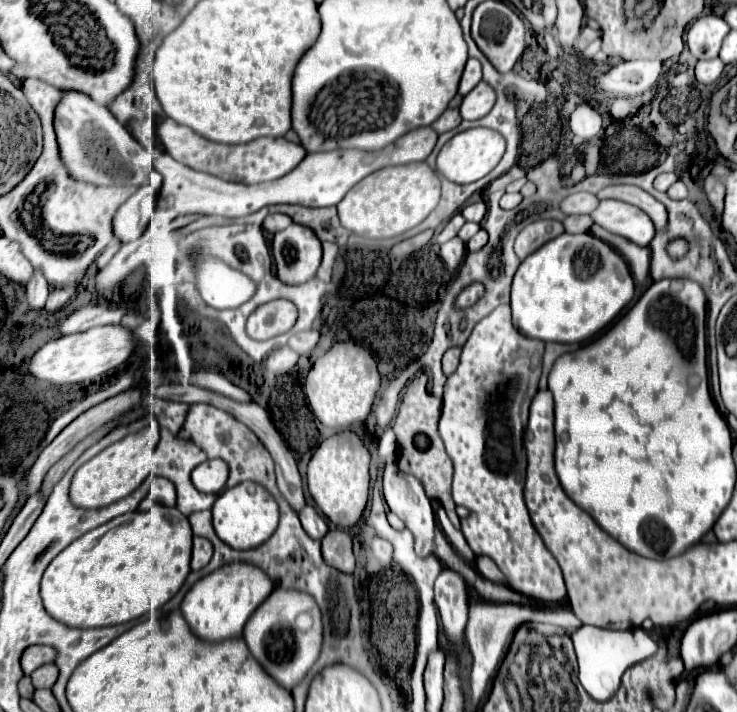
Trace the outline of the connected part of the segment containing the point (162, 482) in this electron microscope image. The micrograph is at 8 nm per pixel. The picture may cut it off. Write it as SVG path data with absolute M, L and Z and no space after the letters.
M150 476L148 478L147 496L158 503L164 504L164 506L174 506L176 504L176 488L168 478Z

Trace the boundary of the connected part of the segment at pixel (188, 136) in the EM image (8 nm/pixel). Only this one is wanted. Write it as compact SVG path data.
M166 118L158 126L158 136L166 152L178 160L180 164L192 168L192 170L202 170L212 176L220 176L228 182L242 182L242 184L260 184L268 180L276 180L290 170L294 170L306 156L306 150L300 144L288 142L286 138L256 138L246 144L238 146L228 146L228 144L218 144L212 140L202 138L194 130L176 124L174 120Z

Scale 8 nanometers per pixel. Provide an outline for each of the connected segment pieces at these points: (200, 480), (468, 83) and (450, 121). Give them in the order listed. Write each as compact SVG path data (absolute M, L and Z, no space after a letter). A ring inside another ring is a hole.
M206 460L192 472L192 482L200 492L218 494L228 480L228 464L224 460Z
M468 58L468 64L464 68L464 74L462 74L462 80L460 80L460 88L458 92L462 96L466 96L478 82L482 80L482 66L476 58Z
M446 108L444 114L432 124L432 128L434 128L438 134L442 134L442 132L448 132L448 130L454 130L460 122L462 122L460 110L458 110L458 108Z

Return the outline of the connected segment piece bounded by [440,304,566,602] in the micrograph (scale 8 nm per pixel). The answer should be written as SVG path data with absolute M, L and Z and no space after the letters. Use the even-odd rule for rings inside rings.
M508 304L498 306L492 314L482 318L474 326L468 342L462 348L458 370L446 380L444 406L440 416L440 436L444 440L450 460L454 462L452 498L456 506L464 506L470 510L470 516L462 520L462 532L472 552L476 556L492 558L500 572L508 576L516 592L542 602L560 602L566 596L562 570L556 558L544 546L540 534L536 532L522 496L526 478L526 452L522 446L522 434L528 424L530 402L538 392L542 354L542 340L526 338L512 326Z

